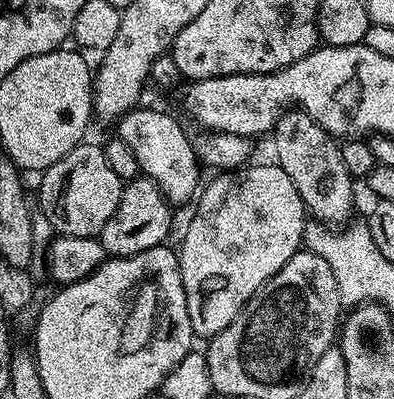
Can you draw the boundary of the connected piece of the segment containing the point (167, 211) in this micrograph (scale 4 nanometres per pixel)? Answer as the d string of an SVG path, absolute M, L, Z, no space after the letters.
M137 177L123 184L118 209L114 209L114 217L106 221L98 236L104 246L104 254L108 257L124 259L127 255L137 255L146 249L154 249L165 242L168 230L172 227L173 208L168 198L158 189L153 179Z

